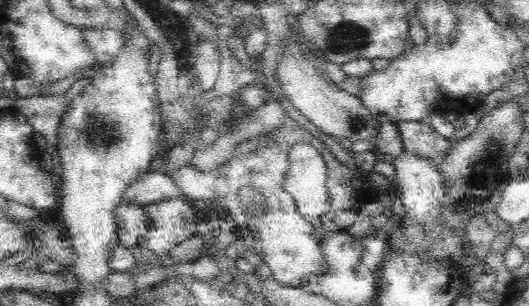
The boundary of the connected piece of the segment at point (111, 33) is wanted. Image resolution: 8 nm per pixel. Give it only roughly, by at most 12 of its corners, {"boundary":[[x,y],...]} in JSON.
{"boundary":[[96,29],[84,36],[96,61],[112,62],[125,43],[123,32]]}

